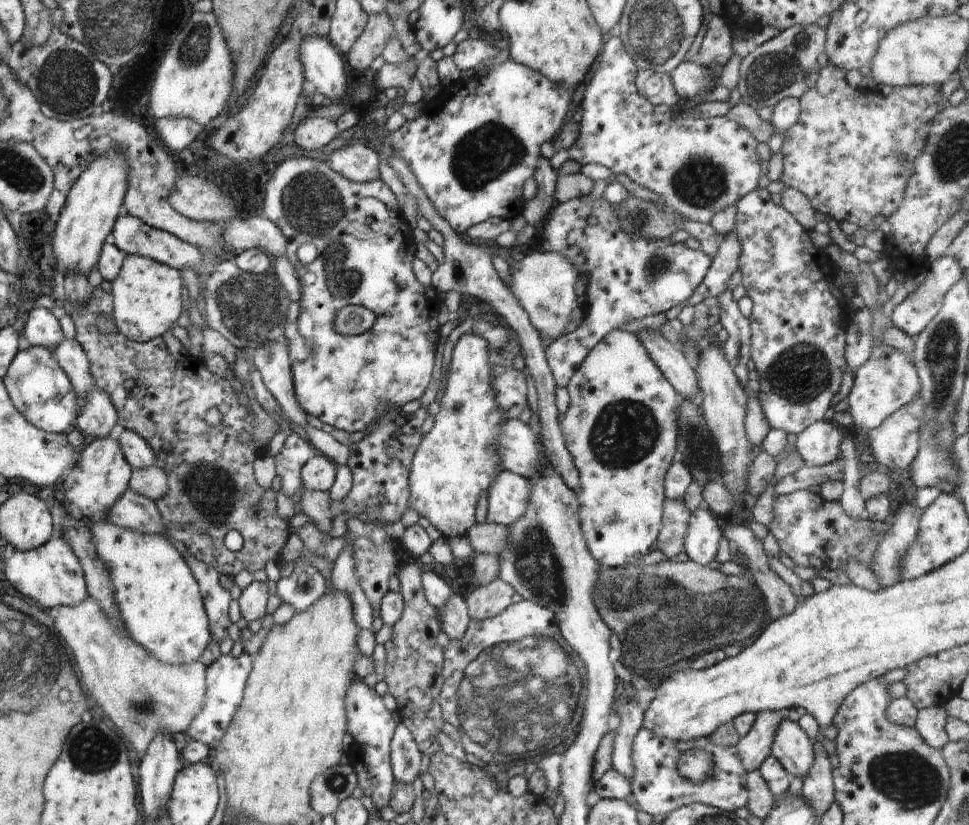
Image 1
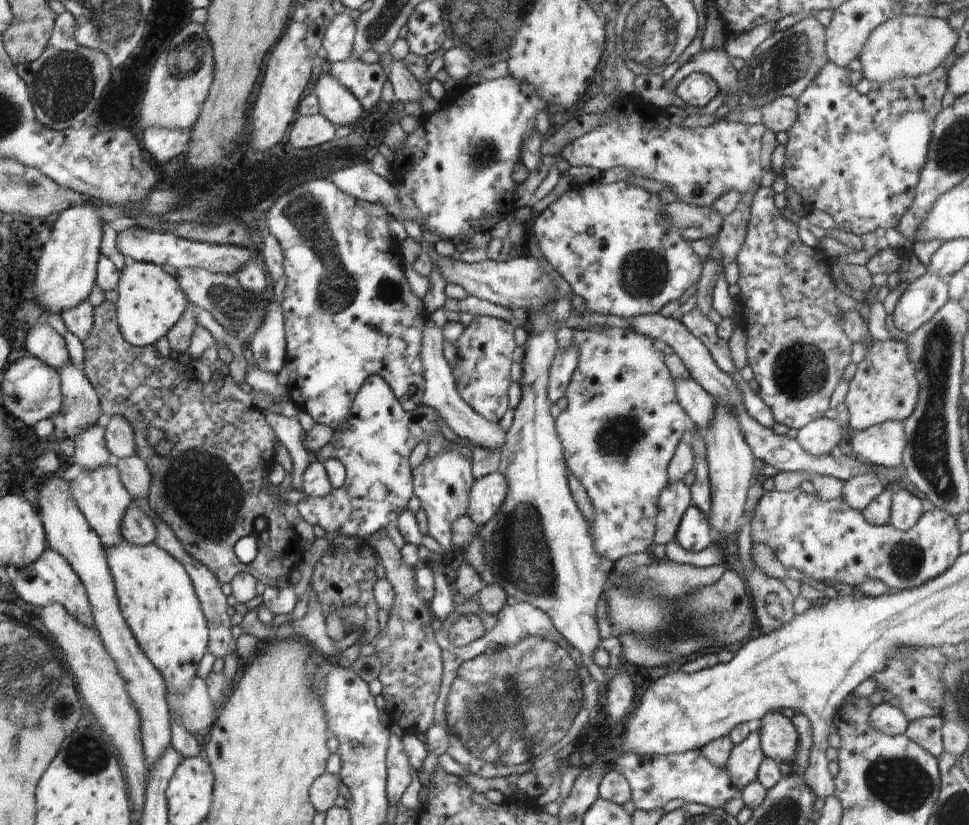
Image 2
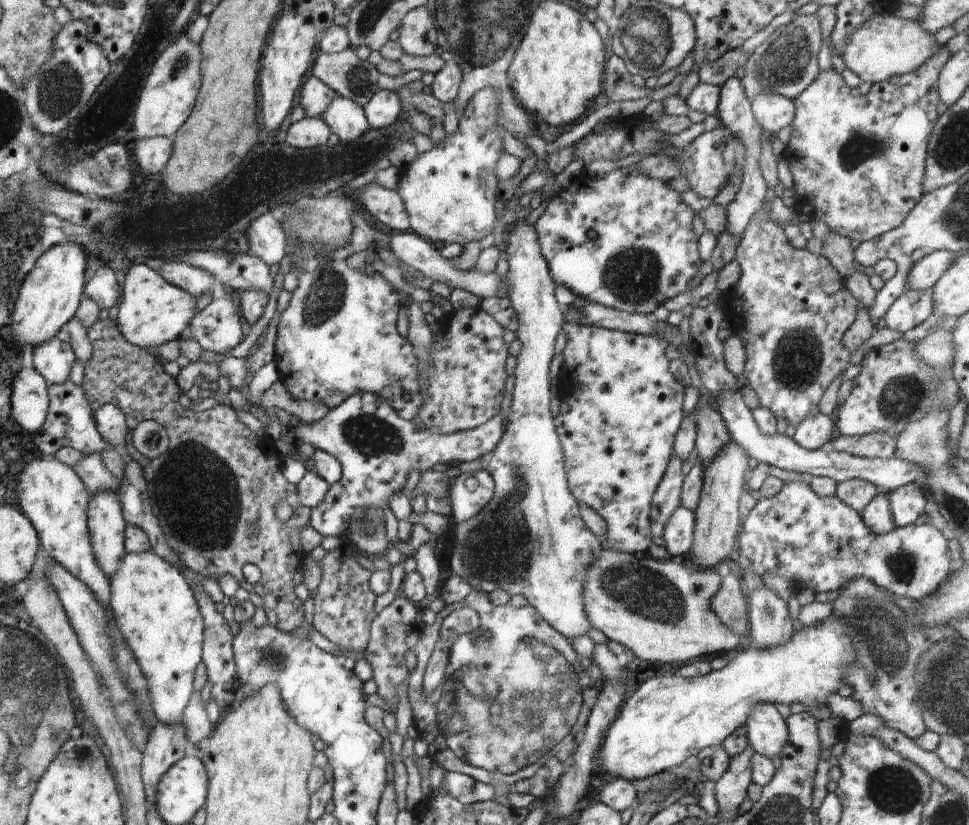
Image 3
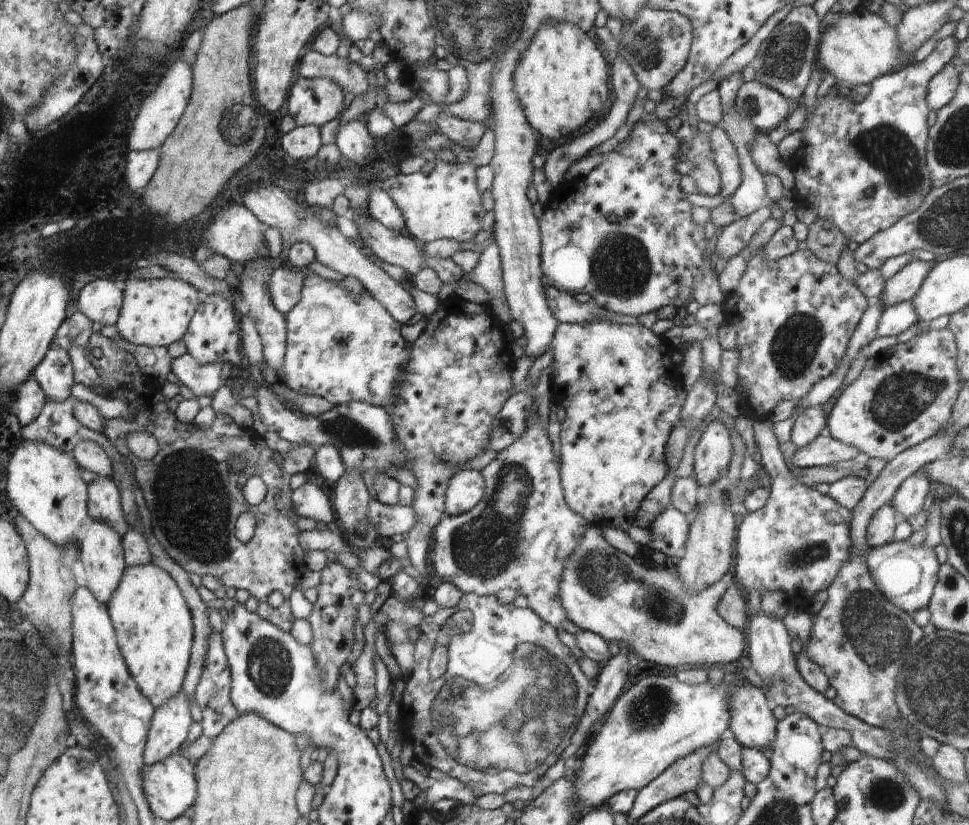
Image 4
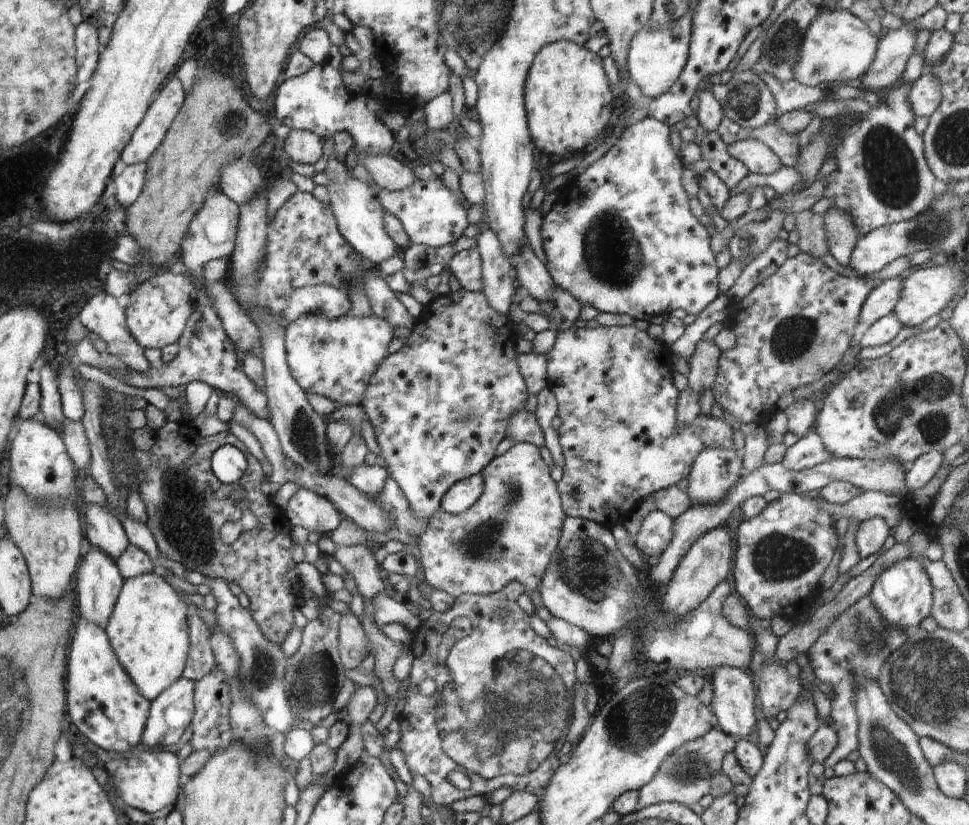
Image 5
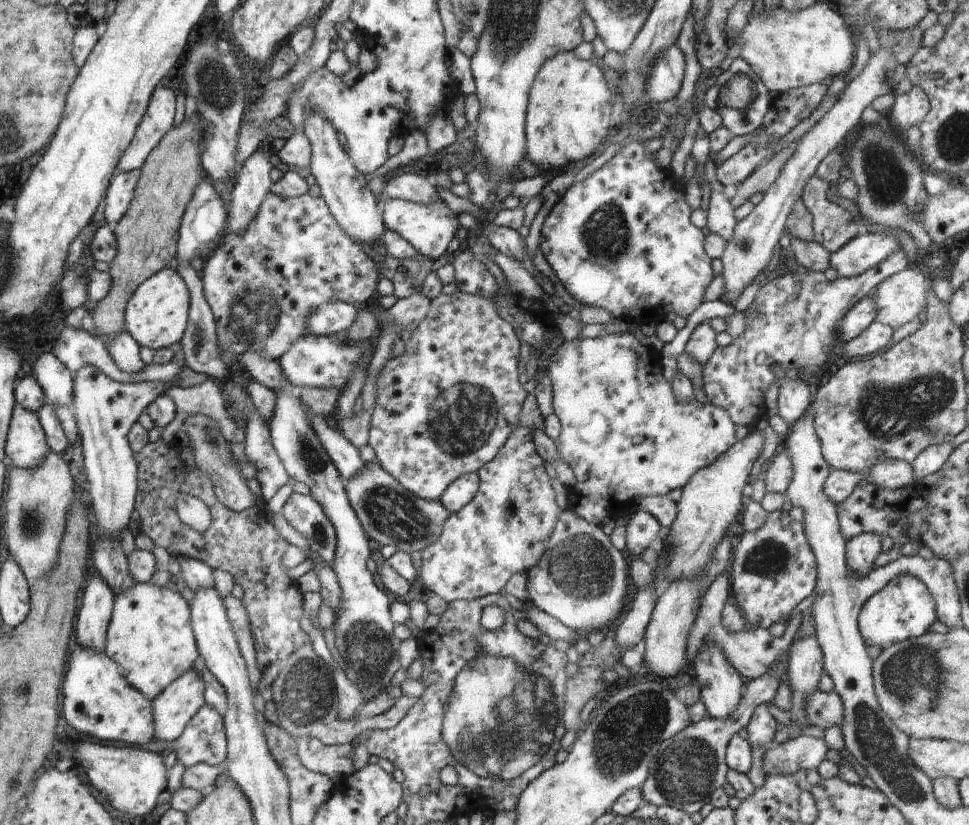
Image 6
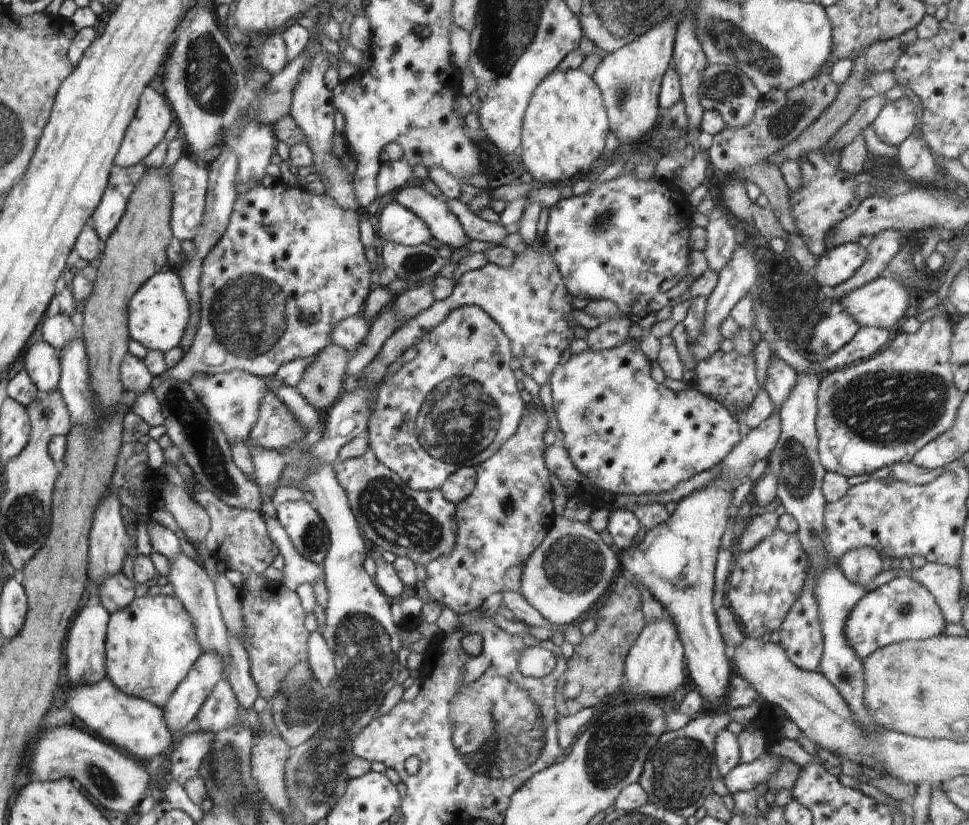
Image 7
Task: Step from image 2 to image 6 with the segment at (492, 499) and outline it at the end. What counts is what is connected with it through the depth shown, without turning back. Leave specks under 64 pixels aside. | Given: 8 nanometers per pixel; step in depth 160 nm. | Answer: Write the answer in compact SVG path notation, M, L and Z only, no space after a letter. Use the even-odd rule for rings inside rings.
M466 473L448 485L439 501L447 508L449 513L455 513L464 508L475 497L478 489L478 473Z

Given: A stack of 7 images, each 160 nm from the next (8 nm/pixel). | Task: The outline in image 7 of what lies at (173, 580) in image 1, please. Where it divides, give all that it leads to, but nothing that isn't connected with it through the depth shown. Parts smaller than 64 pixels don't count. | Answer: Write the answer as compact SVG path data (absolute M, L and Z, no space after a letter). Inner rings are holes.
M156 595L135 598L126 608L109 616L105 636L105 663L107 677L128 696L147 700L163 709L179 684L187 678L192 667L203 654L203 648L196 636L196 628L187 609L179 597Z

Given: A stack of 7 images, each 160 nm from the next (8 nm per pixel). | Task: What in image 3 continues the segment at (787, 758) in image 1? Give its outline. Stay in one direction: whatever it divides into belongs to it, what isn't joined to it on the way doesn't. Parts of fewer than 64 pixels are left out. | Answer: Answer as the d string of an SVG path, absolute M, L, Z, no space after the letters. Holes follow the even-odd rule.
M754 703L743 727L754 752L771 759L779 756L789 740L787 722L774 704Z

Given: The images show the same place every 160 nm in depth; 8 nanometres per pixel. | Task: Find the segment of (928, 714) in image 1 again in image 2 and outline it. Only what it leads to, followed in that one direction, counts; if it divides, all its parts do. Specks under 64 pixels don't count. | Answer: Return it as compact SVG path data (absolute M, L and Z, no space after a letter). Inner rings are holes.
M926 716L910 722L905 734L923 750L939 758L945 752L941 736L943 724L941 716Z

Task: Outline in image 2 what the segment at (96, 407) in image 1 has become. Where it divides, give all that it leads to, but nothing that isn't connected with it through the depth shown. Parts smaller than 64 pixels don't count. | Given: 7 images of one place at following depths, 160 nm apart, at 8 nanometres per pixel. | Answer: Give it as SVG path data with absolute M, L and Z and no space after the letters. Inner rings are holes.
M102 416L94 426L90 426L84 432L80 430L80 434L74 436L76 451L71 457L73 465L80 466L84 470L96 470L100 466L108 466L114 460L104 439L108 422L108 418Z

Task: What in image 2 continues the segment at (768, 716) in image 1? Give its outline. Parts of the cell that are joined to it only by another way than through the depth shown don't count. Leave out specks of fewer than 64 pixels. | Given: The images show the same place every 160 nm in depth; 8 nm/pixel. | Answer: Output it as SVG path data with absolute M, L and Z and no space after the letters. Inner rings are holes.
M761 719L750 721L751 732L748 736L732 748L732 752L725 764L728 776L732 784L738 788L746 788L750 782L754 782L758 776L758 769L765 754L760 748L760 724Z

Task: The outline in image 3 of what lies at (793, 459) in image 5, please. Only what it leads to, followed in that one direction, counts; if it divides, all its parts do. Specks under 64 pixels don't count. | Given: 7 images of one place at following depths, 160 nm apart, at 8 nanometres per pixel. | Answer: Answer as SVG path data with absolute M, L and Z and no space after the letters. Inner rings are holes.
M872 433L855 437L840 435L830 441L828 447L857 457L889 459L896 450L895 442L890 435L885 433Z

